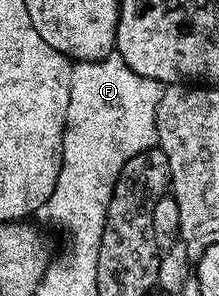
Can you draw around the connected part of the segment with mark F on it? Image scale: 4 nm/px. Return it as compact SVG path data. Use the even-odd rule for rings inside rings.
M118 54L106 56L103 60L80 60L76 63L72 70L72 86L69 91L69 108L67 121L64 124L64 152L61 158L60 173L57 176L53 194L45 207L46 213L49 212L50 218L62 228L67 234L67 251L60 256L57 262L59 268L76 267L77 262L81 262L82 267L95 268L98 263L98 255L101 250L101 237L104 233L105 218L107 217L109 200L113 194L113 186L117 182L117 178L121 174L121 166L125 166L125 162L129 162L129 158L133 158L133 154L141 154L149 148L158 145L158 136L156 134L156 118L157 106L160 102L160 94L162 85L156 80L145 78L141 74L137 74L126 64Z

